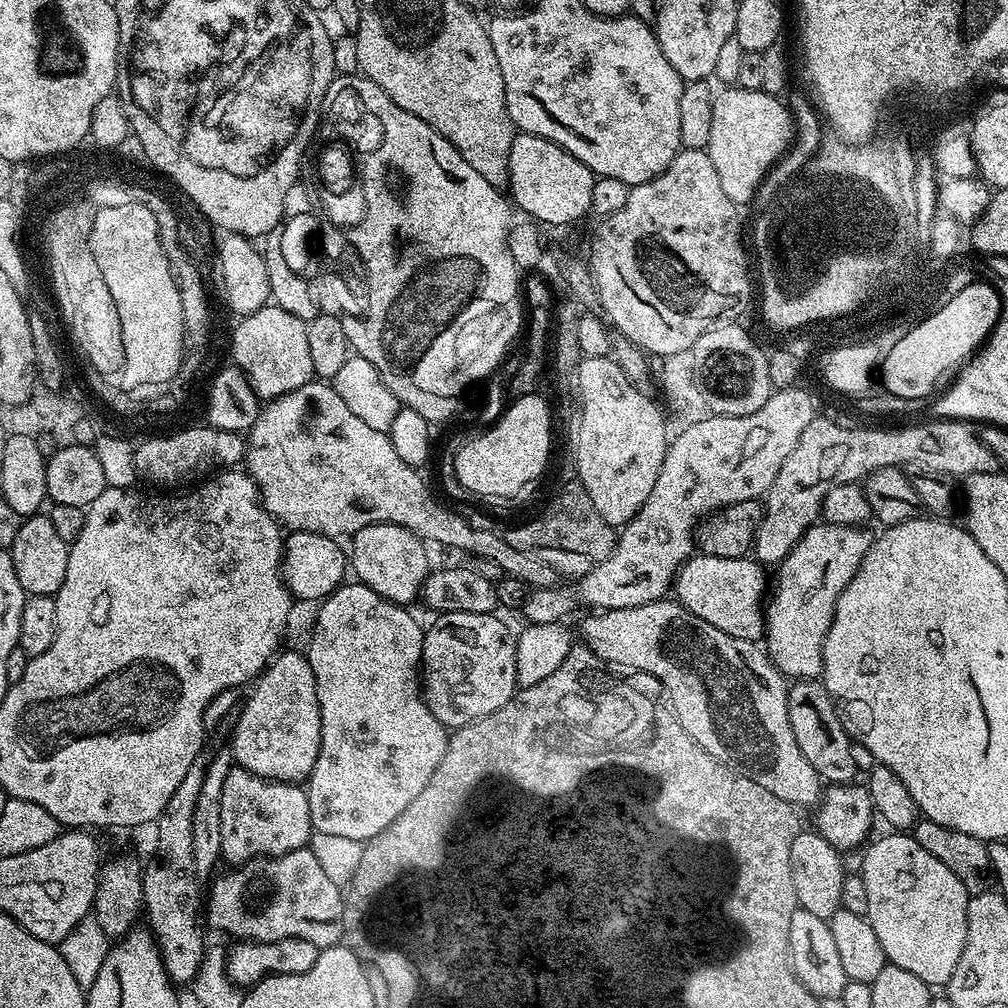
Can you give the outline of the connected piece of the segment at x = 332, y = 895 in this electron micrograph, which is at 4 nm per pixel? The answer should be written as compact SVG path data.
M311 847L284 856L261 856L228 871L232 872L221 871L211 881L212 889L206 892L210 927L236 936L232 938L237 941L258 944L302 938L323 950L335 948L343 941L344 892L341 885L330 882Z

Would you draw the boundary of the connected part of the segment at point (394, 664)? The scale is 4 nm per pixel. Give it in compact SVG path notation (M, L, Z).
M345 582L339 588L334 589L329 596L319 601L317 608L320 609L316 612L316 625L312 628L312 641L309 642L308 648L306 647L308 665L314 670L314 682L318 690L318 706L322 718L322 742L318 750L318 762L314 762L314 770L306 781L310 818L313 829L322 834L335 834L342 838L354 838L367 842L373 840L378 834L382 834L382 830L386 830L386 826L390 826L390 822L394 822L394 818L398 818L398 814L402 814L402 810L406 810L406 806L410 806L410 802L414 802L414 798L418 798L418 794L422 794L426 782L430 782L434 770L438 770L438 762L442 762L442 758L446 754L450 732L442 722L438 722L438 718L434 718L434 714L430 714L428 704L424 700L422 661L425 629L422 624L420 628L419 622L408 613L409 609L405 605L395 604L382 598L365 584Z

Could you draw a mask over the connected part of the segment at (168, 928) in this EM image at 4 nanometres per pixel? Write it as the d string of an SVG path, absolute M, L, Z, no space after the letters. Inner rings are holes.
M205 746L194 758L193 765L186 770L186 775L182 778L181 785L174 790L173 797L166 802L166 807L162 814L154 822L156 828L156 864L148 863L143 867L143 896L144 896L144 916L148 921L149 931L152 933L159 946L159 952L162 954L163 966L175 985L187 985L191 983L196 976L206 947L206 940L202 936L200 924L198 922L198 898L201 892L198 892L198 877L193 870L193 820L195 803L198 802L199 791L202 790L203 779L206 776L206 770L215 756L215 749Z

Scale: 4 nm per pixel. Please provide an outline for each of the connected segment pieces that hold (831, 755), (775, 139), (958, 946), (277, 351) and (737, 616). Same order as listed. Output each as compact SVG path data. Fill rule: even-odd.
M819 679L797 680L788 689L788 709L790 710L790 730L794 730L794 742L802 750L802 758L814 766L821 781L829 785L851 784L858 773L854 766L854 757L850 755L853 739L840 721L840 712L836 702Z
M721 87L712 98L710 142L706 151L710 162L714 162L726 198L737 206L751 205L768 167L783 157L793 137L794 117L779 95L758 88Z
M911 834L888 835L892 836L884 836L876 841L873 839L863 849L862 875L870 902L868 921L870 926L874 926L874 934L878 934L878 942L882 942L882 950L889 964L902 966L902 970L910 970L910 974L922 978L922 982L929 986L947 985L950 974L954 974L954 966L958 966L958 958L962 958L966 942L968 891L966 886L962 886L962 882L958 882L958 878L954 878L951 870L946 870L946 866L942 866L942 862L938 862L938 858L930 854L930 850L922 850L922 846L918 846Z
M265 306L243 317L239 323L232 332L231 363L246 374L261 401L277 400L313 379L305 321L294 318L294 314L286 314L281 308Z
M696 554L676 573L674 596L694 614L698 614L702 622L718 626L722 634L756 642L764 634L766 589L770 584L764 572L765 565L759 564L755 558L714 558Z

